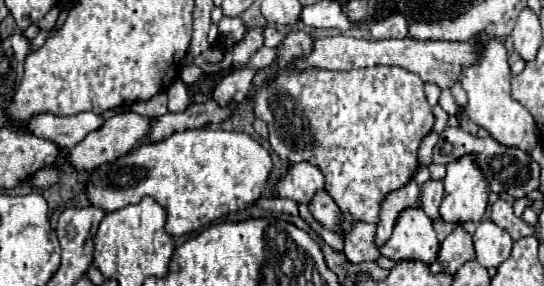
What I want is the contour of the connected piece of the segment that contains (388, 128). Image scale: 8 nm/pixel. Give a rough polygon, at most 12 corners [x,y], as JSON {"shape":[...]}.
{"shape":[[291,31],[249,99],[287,163],[375,223],[433,129],[397,66],[291,69]]}

